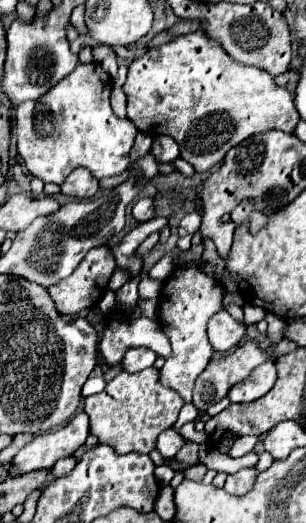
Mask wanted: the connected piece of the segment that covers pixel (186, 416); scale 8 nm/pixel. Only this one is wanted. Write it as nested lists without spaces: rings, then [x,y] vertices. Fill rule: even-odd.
[[[185,404],[185,406],[181,408],[181,412],[179,412],[179,416],[177,416],[177,424],[173,424],[173,430],[181,430],[183,424],[187,424],[187,422],[195,422],[197,418],[199,418],[197,408],[195,408],[193,404]]]

